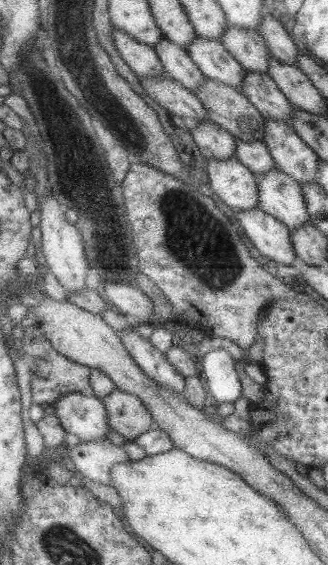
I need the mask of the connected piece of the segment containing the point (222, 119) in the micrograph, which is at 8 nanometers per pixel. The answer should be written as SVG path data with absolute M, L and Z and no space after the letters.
M206 79L205 83L201 83L192 92L205 108L206 119L245 142L262 141L266 118L239 90Z

